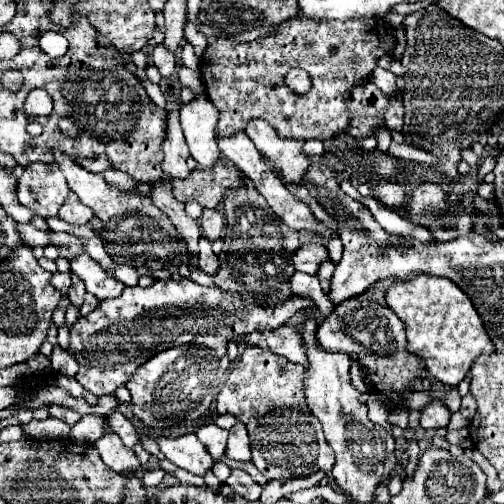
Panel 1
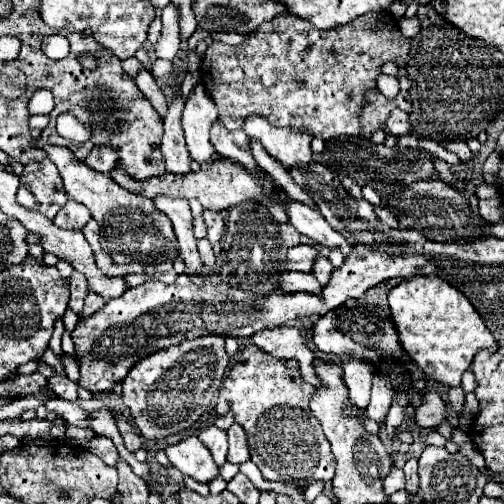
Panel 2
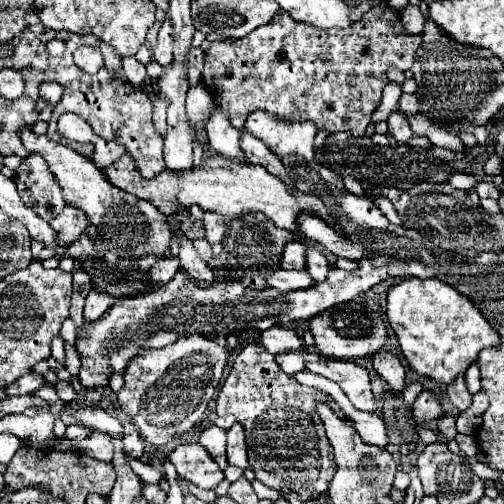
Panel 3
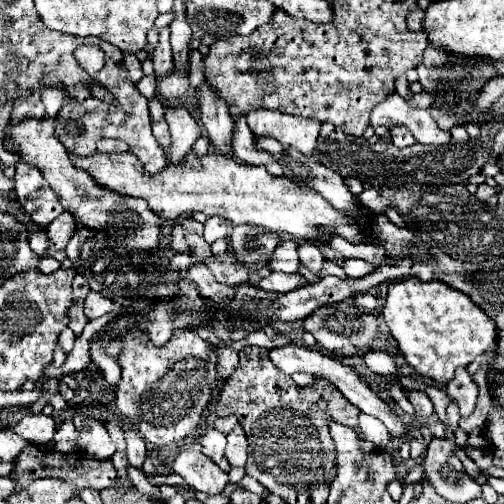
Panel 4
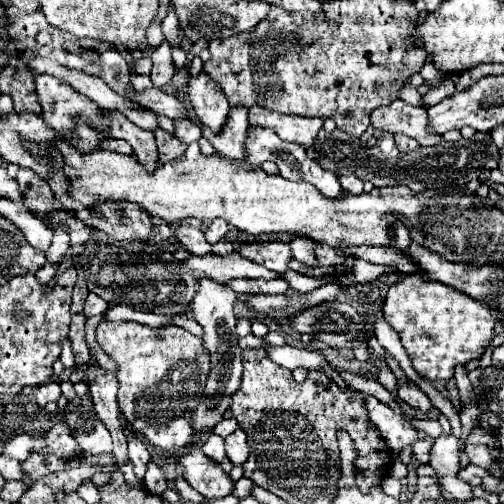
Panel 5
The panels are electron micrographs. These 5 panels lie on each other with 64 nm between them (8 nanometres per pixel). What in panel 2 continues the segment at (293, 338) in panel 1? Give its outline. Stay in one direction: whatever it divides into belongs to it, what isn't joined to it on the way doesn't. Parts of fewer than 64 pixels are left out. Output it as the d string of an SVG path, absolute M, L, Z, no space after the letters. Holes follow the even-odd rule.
M278 326L272 330L272 356L276 358L294 358L298 360L301 367L301 377L308 384L316 386L318 376L314 374L314 354L306 340L302 340L302 332L298 328L288 328L288 326Z

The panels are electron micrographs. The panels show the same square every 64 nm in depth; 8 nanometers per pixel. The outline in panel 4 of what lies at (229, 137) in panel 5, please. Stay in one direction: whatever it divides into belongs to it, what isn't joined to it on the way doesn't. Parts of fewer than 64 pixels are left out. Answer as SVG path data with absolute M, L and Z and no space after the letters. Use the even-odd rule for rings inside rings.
M240 116L240 120L234 120L232 154L234 154L234 158L238 158L246 164L256 164L256 166L268 168L268 172L272 176L282 176L280 164L268 152L258 152L254 148L254 134L246 124L246 116Z

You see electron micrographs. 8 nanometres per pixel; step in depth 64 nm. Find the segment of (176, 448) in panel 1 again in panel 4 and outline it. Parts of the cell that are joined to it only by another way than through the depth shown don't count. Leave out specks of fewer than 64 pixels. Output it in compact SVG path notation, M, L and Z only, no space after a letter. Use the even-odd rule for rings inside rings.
M200 448L184 450L174 458L174 472L180 474L190 488L204 494L222 494L228 484L228 474L222 472L208 456L200 452Z

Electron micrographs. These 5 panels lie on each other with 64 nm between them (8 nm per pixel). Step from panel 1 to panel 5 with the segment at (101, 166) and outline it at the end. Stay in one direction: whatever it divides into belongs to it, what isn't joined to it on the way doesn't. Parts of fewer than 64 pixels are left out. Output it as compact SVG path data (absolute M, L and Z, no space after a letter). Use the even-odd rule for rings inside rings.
M114 138L102 140L102 142L100 142L100 148L112 150L112 152L120 152L120 154L128 154L128 156L134 154L134 150L132 150L132 146L130 146L128 142L124 142L124 140L114 140Z

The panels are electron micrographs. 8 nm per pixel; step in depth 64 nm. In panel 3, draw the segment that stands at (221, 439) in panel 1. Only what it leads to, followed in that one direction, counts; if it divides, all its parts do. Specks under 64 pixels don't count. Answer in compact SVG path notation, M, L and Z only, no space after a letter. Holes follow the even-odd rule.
M210 426L202 432L198 442L216 460L216 464L222 470L226 470L226 466L228 466L228 462L226 462L226 432L220 430L218 426Z

